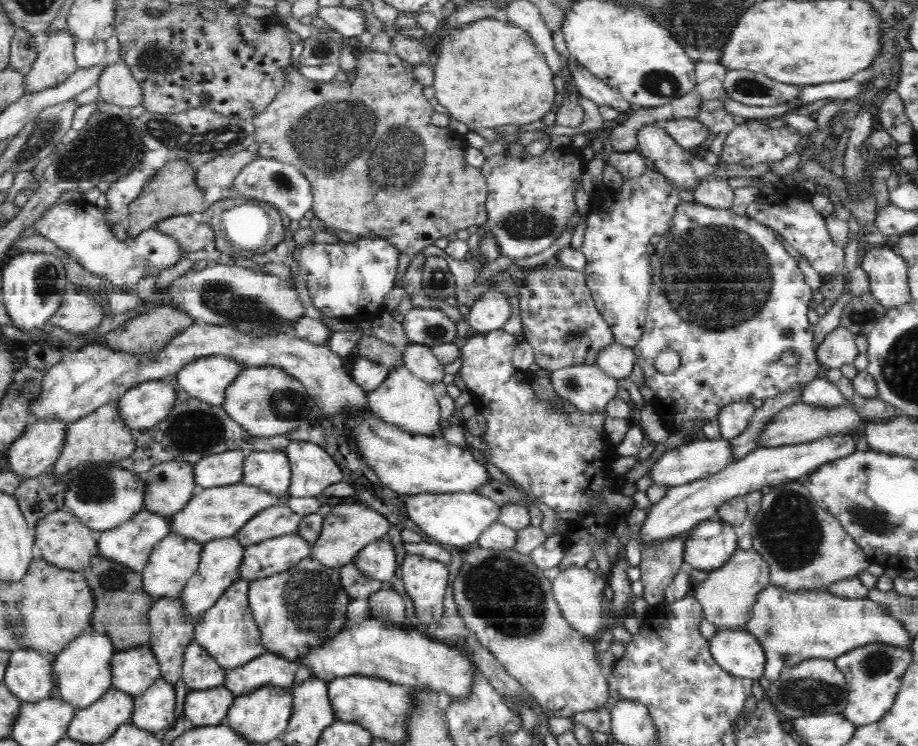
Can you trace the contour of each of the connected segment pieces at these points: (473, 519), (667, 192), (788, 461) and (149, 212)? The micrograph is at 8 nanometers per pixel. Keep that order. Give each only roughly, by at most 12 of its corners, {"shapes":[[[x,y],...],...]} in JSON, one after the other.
{"shapes":[[[477,493],[405,496],[408,518],[440,544],[471,547],[499,519]],[[652,166],[590,193],[580,248],[596,308],[620,345],[643,336],[648,244],[678,187]],[[852,436],[758,447],[676,486],[647,513],[645,543],[693,529],[733,497],[800,480],[854,454]],[[169,159],[129,205],[128,238],[208,208],[190,162]]]}

